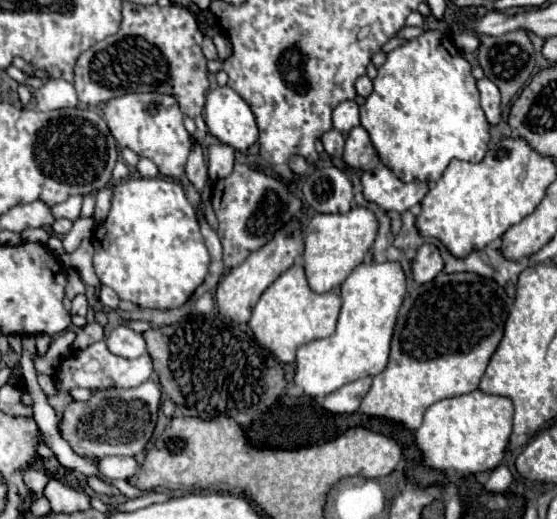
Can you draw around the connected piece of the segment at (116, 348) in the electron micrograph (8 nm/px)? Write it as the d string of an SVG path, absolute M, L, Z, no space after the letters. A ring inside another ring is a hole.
M126 325L112 329L112 333L106 337L106 345L114 355L120 355L126 359L136 359L146 353L146 341L142 333L136 333Z

